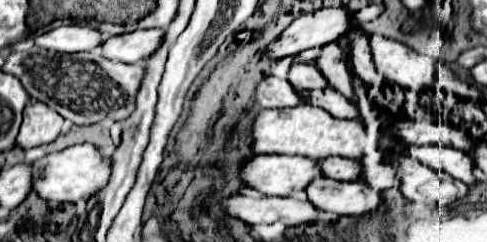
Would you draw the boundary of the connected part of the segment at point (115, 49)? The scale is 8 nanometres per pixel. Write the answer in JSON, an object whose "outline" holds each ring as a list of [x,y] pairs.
{"outline":[[[143,29],[123,35],[113,35],[105,39],[101,55],[107,59],[117,59],[123,63],[141,63],[151,55],[163,39],[163,29]]]}

